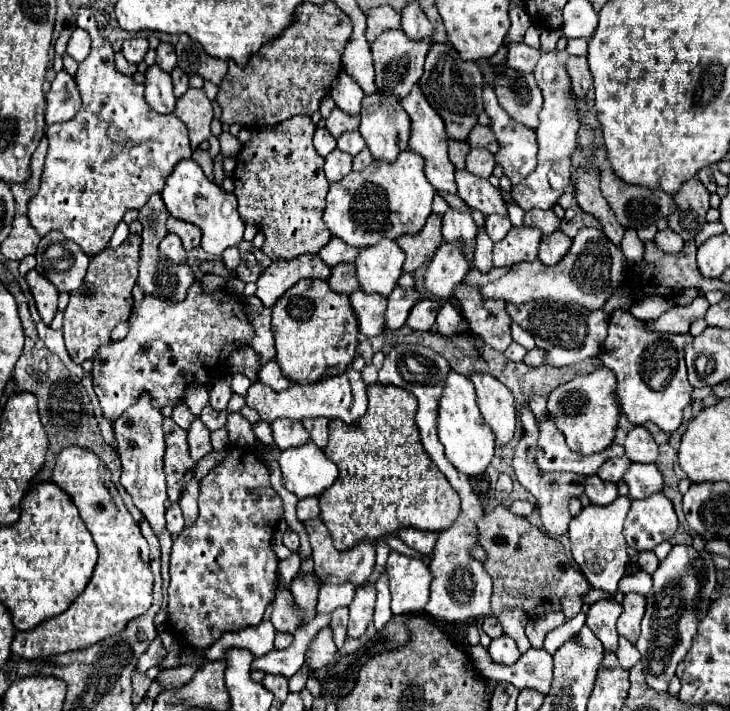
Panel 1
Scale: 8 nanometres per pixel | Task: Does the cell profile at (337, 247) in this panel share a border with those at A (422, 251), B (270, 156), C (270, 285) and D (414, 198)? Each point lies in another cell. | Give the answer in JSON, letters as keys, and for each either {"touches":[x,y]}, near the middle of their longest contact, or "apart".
{"A":"apart","B":{"touches":[322,246]},"C":{"touches":[322,260]},"D":{"touches":[346,242]}}

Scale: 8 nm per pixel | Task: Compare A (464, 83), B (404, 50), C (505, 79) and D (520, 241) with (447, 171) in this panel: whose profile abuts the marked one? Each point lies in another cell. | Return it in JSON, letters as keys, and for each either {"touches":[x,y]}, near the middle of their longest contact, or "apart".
{"A":{"touches":[435,110]},"B":{"touches":[409,91]},"C":"apart","D":"apart"}

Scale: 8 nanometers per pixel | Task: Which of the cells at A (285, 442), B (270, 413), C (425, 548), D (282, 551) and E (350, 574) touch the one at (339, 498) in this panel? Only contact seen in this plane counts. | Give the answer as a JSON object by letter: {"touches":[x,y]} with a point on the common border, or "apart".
{"A":"apart","B":{"touches":[359,417]},"C":{"touches":[418,529]},"D":"apart","E":{"touches":[332,538]}}

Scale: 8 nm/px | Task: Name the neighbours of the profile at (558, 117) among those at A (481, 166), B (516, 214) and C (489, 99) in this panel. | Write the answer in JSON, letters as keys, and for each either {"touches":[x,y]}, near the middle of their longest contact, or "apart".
{"A":"apart","B":{"touches":[520,206]},"C":{"touches":[537,161]}}

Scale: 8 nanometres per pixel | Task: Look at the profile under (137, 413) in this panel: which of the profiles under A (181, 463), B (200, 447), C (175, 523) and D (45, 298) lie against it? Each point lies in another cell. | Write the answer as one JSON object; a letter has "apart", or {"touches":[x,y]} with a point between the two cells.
{"A":{"touches":[163,458]},"B":"apart","C":{"touches":[165,520]},"D":"apart"}

